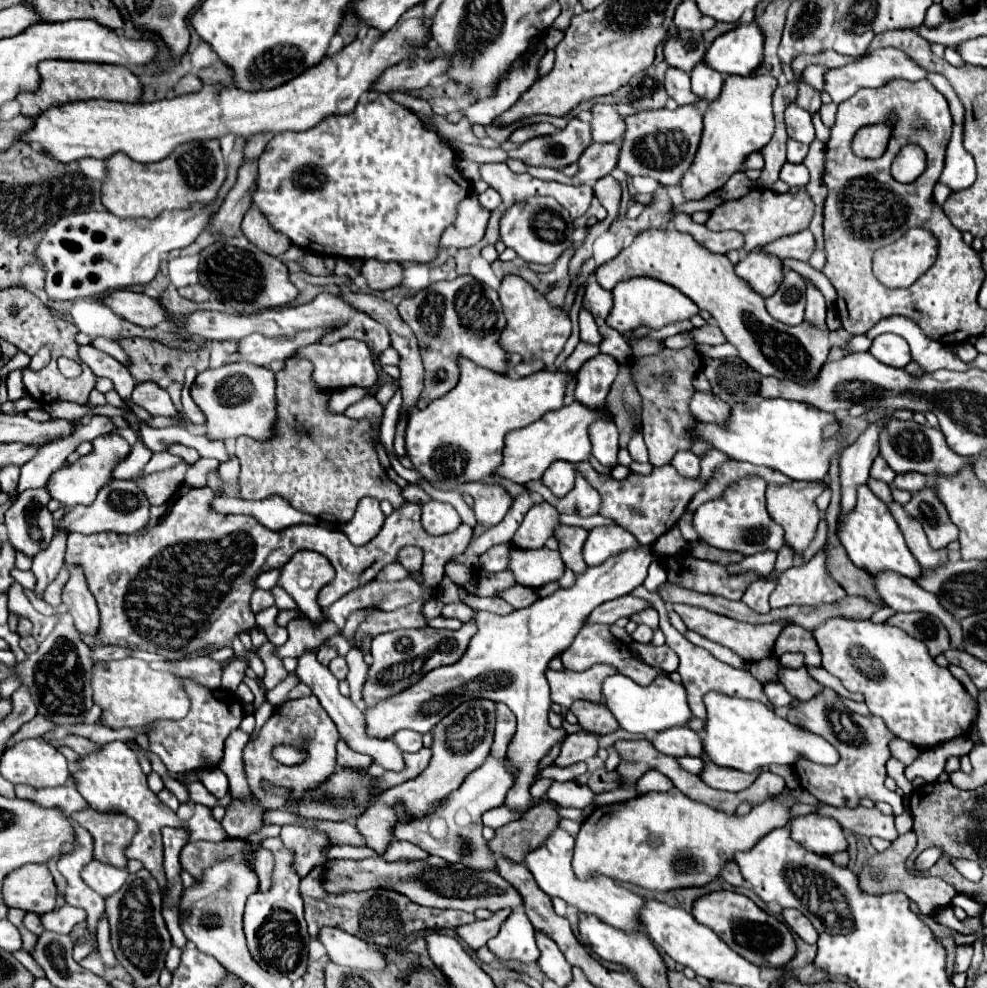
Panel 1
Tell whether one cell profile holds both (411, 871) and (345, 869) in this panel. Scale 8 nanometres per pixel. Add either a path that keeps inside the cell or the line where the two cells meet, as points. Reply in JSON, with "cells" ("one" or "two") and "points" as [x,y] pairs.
{"cells":"one","points":[[376,876]]}

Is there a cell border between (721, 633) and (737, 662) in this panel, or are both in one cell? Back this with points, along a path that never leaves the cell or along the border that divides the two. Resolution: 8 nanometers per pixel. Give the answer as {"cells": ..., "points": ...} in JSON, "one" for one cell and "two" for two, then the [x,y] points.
{"cells":"two","points":[[688,631],[697,632],[697,634],[717,644],[721,644],[721,646],[730,648],[735,654],[743,658],[745,662],[751,663]]}

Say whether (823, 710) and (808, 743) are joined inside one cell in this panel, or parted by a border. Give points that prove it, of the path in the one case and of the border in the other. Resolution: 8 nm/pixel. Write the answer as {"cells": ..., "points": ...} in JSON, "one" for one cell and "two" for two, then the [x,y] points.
{"cells":"two","points":[[789,719],[789,722],[798,724],[800,727],[822,736],[835,746],[836,749]]}

